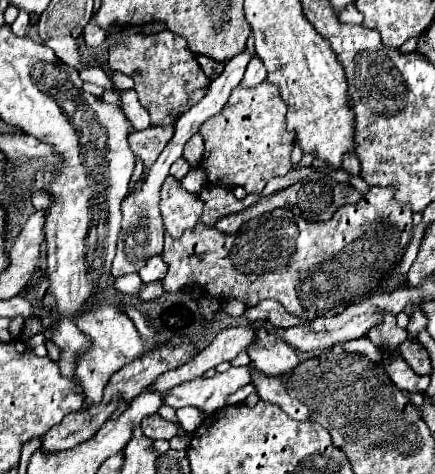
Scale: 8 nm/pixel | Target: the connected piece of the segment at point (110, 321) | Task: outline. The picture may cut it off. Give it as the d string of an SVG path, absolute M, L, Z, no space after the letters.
M95 303L91 309L81 313L81 317L77 317L77 325L85 335L89 335L91 347L85 353L81 353L81 357L77 357L75 377L81 381L87 401L99 403L103 397L103 389L109 383L111 375L123 365L143 355L143 341L133 321L121 309L117 309L115 305L107 305L107 303Z

